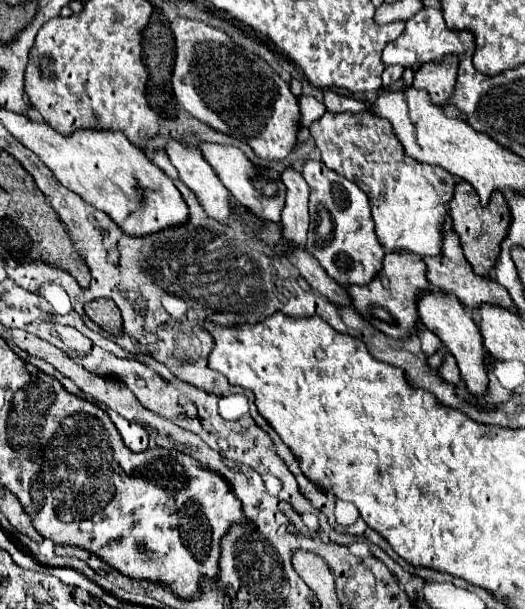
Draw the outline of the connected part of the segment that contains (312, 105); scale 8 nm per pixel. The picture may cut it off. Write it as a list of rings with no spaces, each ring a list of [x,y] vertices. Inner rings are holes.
[[[300,96],[300,112],[302,112],[302,126],[310,126],[314,120],[322,118],[322,114],[326,112],[326,106],[322,102],[318,102],[314,96]]]

